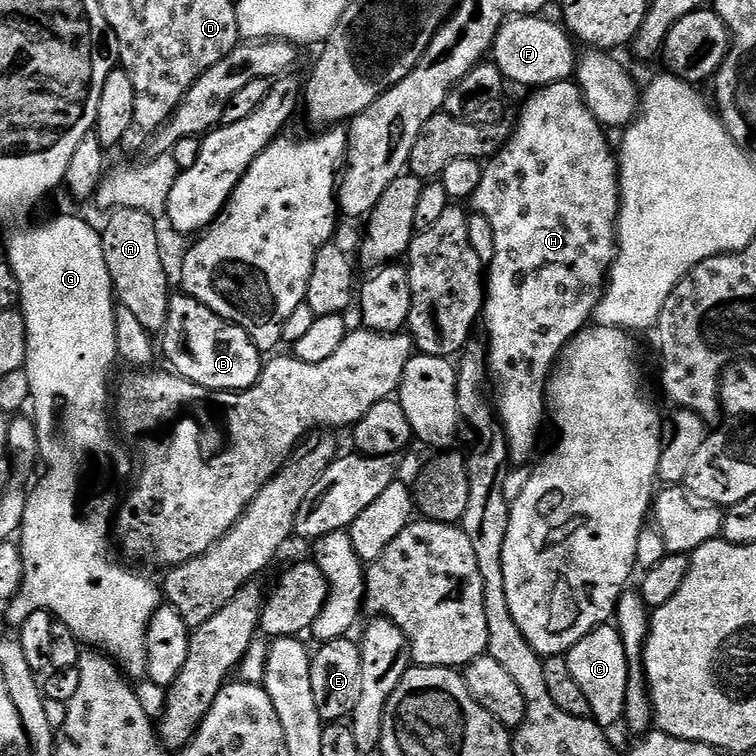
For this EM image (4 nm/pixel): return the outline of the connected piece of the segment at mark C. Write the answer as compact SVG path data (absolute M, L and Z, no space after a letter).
M595 628L569 650L566 659L574 682L578 682L582 694L586 694L586 702L590 702L591 719L605 730L611 730L616 723L621 723L628 693L628 655L617 628Z

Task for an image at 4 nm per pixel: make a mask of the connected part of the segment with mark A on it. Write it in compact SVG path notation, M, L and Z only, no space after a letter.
M118 208L107 218L108 225L102 228L102 239L104 241L104 257L108 273L112 279L115 299L119 307L130 310L138 318L142 330L149 334L163 333L168 317L168 272L164 269L164 260L160 257L160 236L156 233L157 221L142 210Z

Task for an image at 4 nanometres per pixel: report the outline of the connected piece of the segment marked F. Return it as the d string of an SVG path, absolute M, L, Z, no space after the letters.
M522 15L510 17L502 24L494 41L492 58L507 81L537 88L569 81L575 75L578 56L574 54L573 39L559 23L556 25L545 18Z

